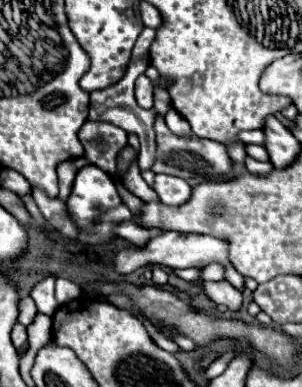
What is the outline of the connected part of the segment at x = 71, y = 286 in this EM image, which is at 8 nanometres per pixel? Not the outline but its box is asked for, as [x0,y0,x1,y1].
[56,279,80,303]

